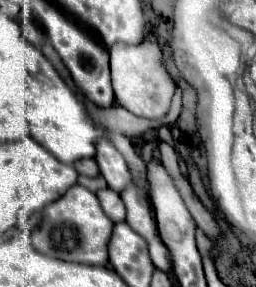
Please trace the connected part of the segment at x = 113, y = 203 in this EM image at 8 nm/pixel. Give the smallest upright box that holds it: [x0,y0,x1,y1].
[97,189,125,221]

